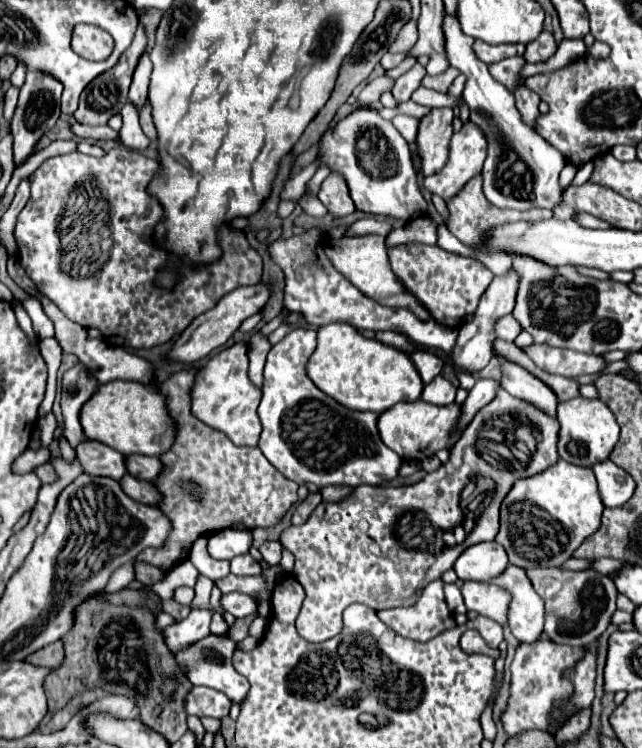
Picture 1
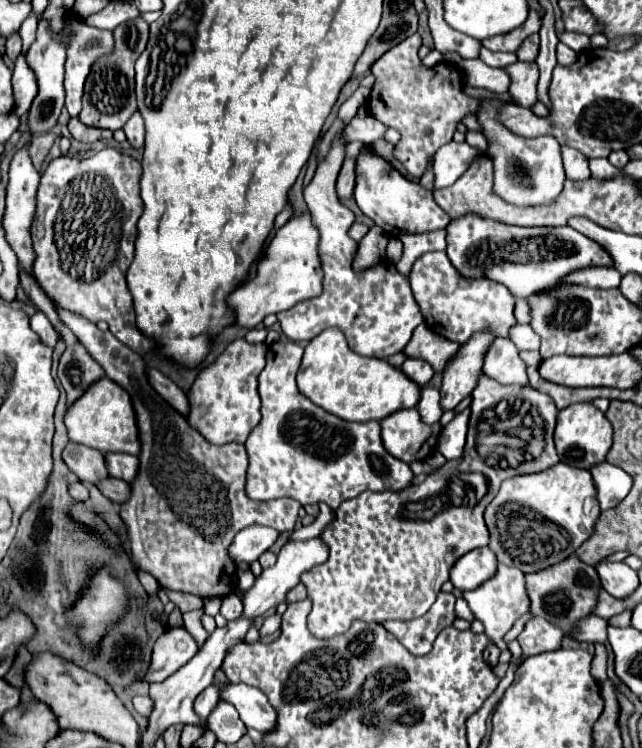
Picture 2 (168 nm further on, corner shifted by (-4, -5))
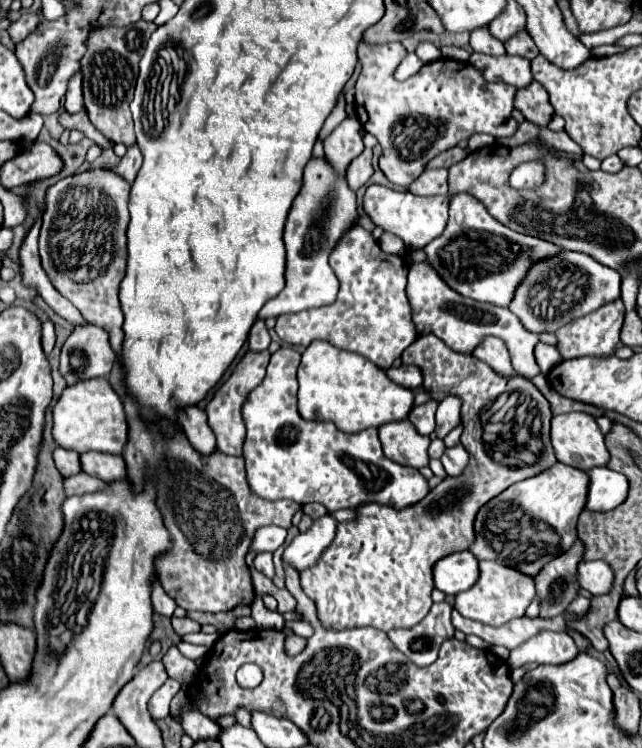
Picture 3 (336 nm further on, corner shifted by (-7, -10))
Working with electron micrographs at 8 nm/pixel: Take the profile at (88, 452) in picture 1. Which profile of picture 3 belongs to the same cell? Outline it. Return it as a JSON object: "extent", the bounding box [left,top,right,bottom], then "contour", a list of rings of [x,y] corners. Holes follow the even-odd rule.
{"extent":[53,448,83,478],"contour":[[[57,448],[57,450],[53,452],[55,466],[57,466],[57,470],[59,470],[65,478],[83,472],[83,466],[81,466],[79,456],[81,456],[79,452],[73,452],[73,450],[67,450],[67,448]]]}

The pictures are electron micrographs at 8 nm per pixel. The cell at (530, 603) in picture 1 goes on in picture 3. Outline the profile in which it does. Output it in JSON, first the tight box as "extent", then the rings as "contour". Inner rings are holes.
{"extent":[507,630,579,668],"contour":[[[541,630],[537,636],[529,638],[525,644],[513,650],[507,664],[511,668],[519,668],[527,662],[535,664],[563,664],[573,660],[579,654],[573,638],[563,632]]]}

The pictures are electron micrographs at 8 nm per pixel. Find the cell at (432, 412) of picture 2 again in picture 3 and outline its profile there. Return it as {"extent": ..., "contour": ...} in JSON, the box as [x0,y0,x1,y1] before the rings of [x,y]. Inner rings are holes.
{"extent":[409,400,437,436],"contour":[[[427,400],[421,406],[415,406],[409,414],[409,420],[417,428],[419,434],[429,436],[435,430],[435,410],[437,410],[437,400]]]}

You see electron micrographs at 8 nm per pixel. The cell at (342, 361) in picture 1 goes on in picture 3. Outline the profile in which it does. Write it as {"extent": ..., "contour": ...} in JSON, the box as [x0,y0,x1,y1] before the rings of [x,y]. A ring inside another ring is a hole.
{"extent":[297,340,413,432],"contour":[[[317,340],[307,346],[297,372],[297,380],[299,380],[299,412],[307,420],[329,420],[343,432],[361,432],[371,426],[379,428],[387,422],[405,420],[413,408],[413,392],[409,388],[395,384],[385,370],[373,366],[373,362],[361,358],[359,354],[331,346],[325,340]]]}

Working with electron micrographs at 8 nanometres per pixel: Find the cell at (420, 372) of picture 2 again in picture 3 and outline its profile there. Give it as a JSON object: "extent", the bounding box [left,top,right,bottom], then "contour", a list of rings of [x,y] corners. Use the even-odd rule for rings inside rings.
{"extent":[387,366,423,388],"contour":[[[417,366],[391,368],[391,370],[387,372],[387,376],[389,376],[393,382],[397,382],[397,384],[401,384],[401,386],[405,386],[405,388],[417,388],[417,386],[423,384],[423,374],[421,374],[421,370],[419,370]]]}

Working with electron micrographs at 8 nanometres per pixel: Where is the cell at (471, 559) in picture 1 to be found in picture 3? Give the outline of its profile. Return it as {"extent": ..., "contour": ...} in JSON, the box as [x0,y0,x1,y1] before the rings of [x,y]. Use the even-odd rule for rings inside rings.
{"extent":[433,552,479,594],"contour":[[[471,552],[449,554],[433,568],[435,588],[445,594],[459,594],[475,586],[479,580],[479,560]]]}

